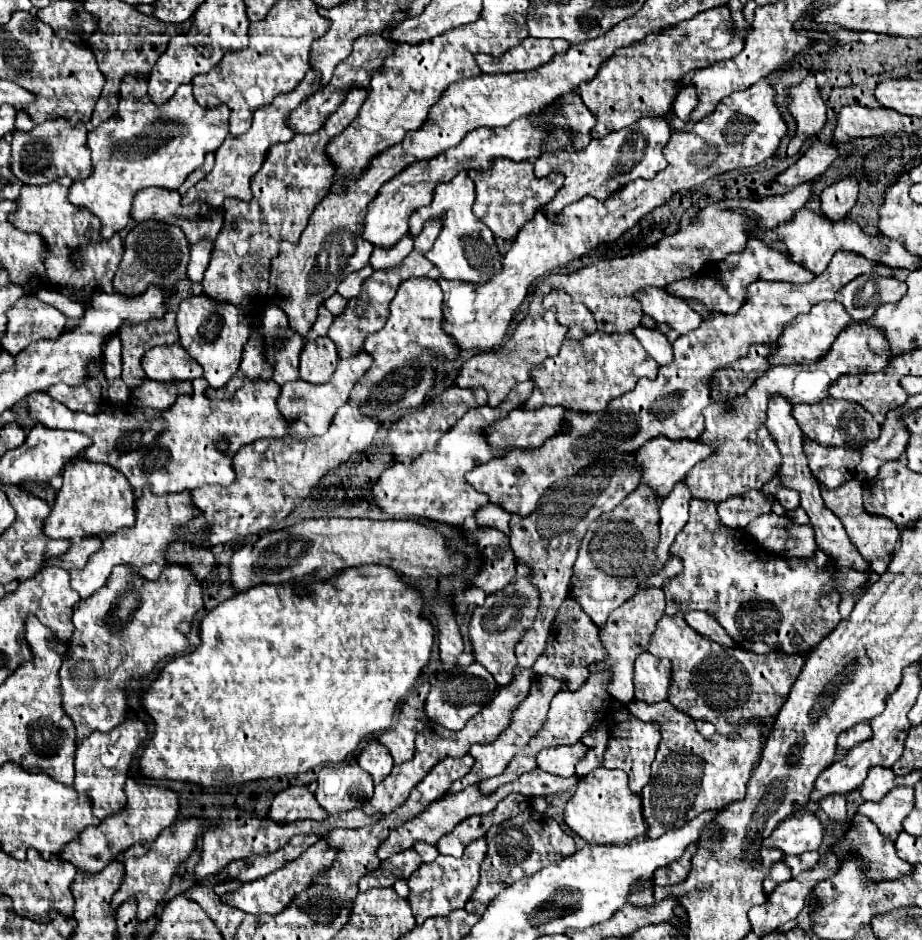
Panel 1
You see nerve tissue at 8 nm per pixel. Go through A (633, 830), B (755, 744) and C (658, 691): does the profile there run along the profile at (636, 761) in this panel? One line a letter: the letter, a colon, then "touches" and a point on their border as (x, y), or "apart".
A: touches (625, 774)
B: touches (657, 747)
C: apart

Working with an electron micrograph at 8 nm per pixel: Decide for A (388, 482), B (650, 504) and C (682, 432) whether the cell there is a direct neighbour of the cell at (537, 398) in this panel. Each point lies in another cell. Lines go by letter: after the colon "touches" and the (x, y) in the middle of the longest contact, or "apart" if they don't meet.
A: touches (531, 391)
B: apart
C: touches (615, 398)

